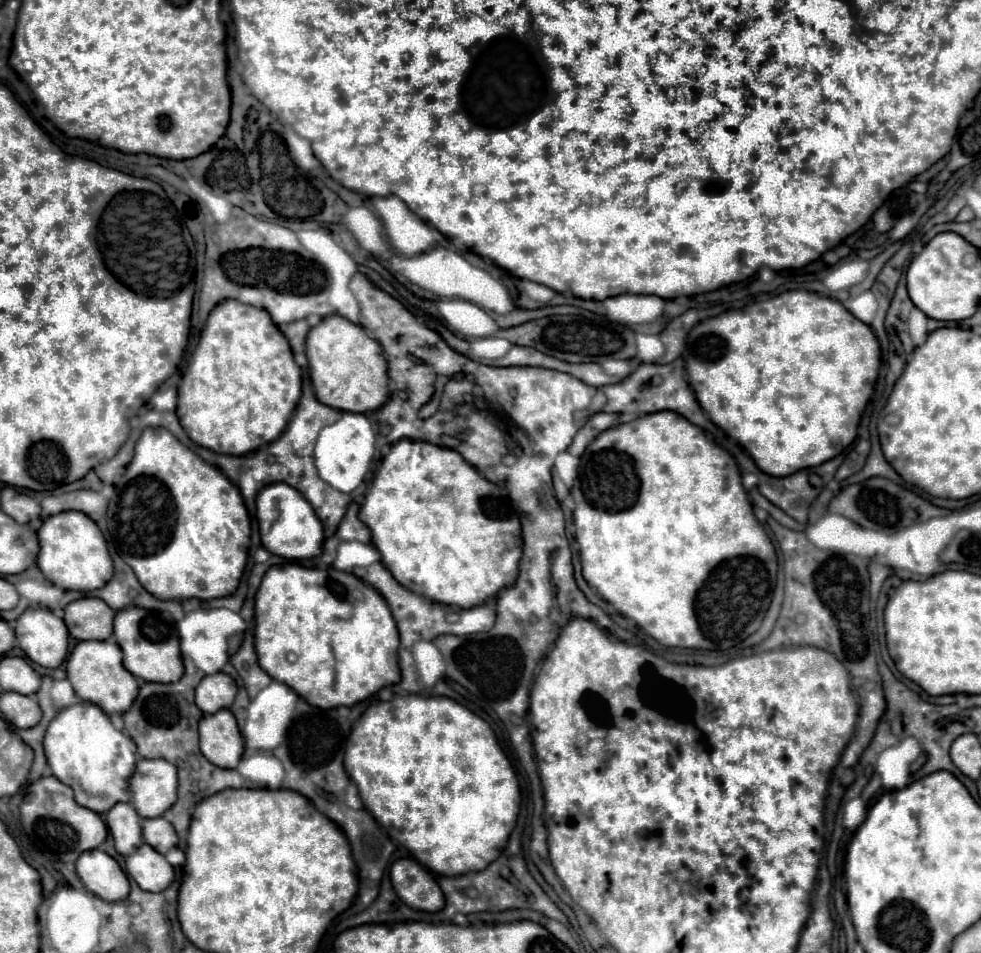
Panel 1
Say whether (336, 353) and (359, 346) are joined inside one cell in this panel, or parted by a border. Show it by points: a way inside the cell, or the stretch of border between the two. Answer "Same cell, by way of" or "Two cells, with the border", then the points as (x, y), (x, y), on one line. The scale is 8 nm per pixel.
Same cell, by way of (354, 344)

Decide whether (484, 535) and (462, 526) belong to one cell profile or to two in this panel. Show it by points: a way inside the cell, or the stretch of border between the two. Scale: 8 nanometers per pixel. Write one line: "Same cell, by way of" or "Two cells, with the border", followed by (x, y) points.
Same cell, by way of (473, 529)

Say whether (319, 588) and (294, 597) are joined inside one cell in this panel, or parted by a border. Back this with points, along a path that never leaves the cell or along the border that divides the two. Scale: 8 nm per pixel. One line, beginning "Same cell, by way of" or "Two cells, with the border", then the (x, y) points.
Same cell, by way of (307, 597)

